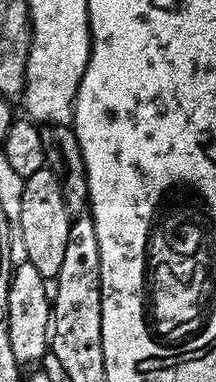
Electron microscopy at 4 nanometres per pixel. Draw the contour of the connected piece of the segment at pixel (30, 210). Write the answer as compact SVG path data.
M45 166L37 170L37 174L29 174L25 177L21 190L21 218L19 219L21 239L25 241L27 262L32 263L40 274L53 272L56 275L61 270L72 219L65 206L63 186L61 182L57 182L57 174L53 174L51 168Z

